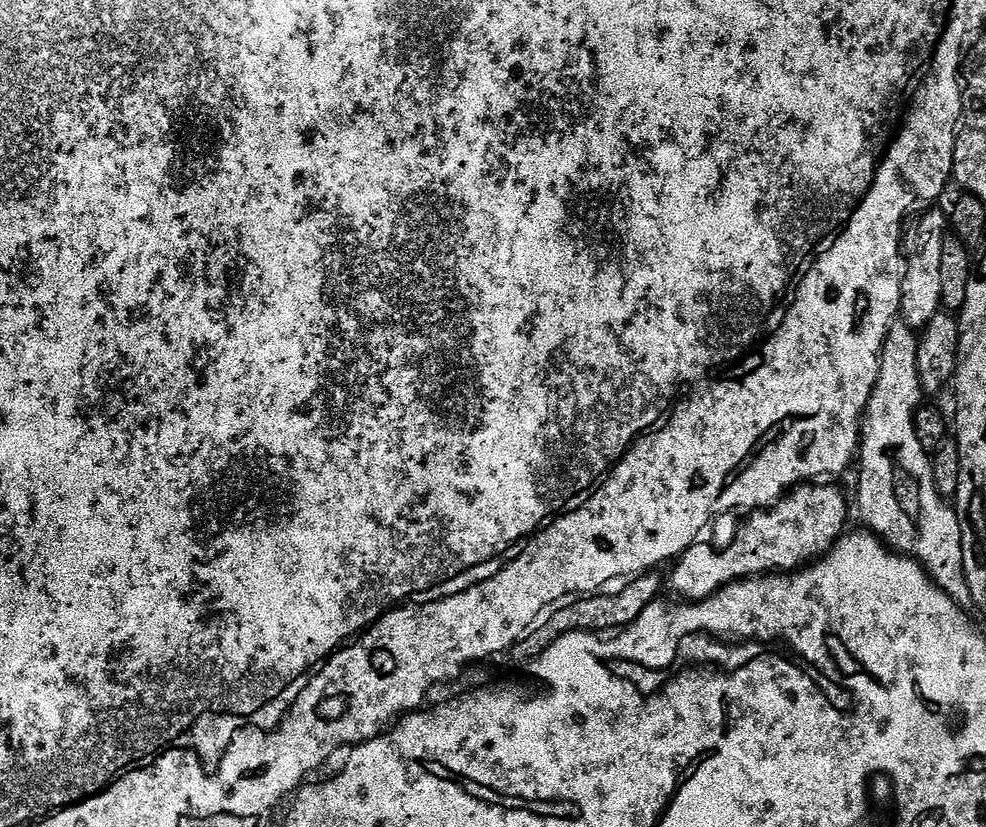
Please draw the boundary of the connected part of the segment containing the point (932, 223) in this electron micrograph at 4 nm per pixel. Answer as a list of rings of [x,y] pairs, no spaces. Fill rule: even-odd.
[[[928,210],[924,217],[916,224],[912,232],[912,245],[907,245],[906,263],[902,268],[900,277],[900,311],[903,323],[913,330],[923,330],[928,325],[930,318],[941,311],[942,287],[941,287],[941,259],[942,246],[946,233],[950,228],[950,220],[947,215]]]

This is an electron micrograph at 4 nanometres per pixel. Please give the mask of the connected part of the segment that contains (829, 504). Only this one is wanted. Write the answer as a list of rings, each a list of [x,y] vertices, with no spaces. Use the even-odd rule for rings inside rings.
[[[835,483],[798,484],[767,508],[749,511],[748,521],[741,526],[732,544],[721,552],[705,542],[683,549],[682,555],[671,565],[672,577],[669,580],[667,577],[667,587],[669,584],[680,595],[677,597],[695,602],[705,600],[735,580],[794,572],[813,563],[836,545],[848,520],[848,504],[832,484]]]

